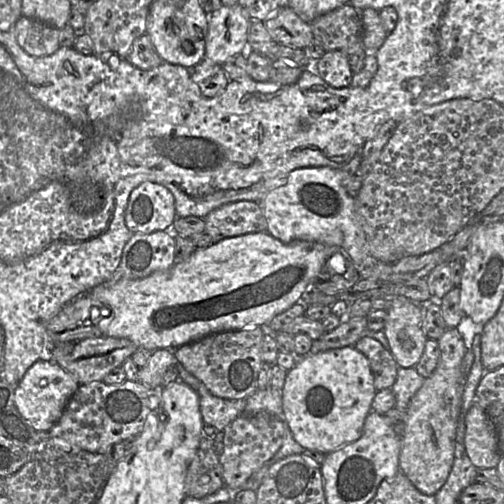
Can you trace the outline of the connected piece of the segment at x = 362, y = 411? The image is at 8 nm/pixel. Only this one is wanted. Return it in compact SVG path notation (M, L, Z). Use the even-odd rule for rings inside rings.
M354 346L330 349L317 354L300 356L295 366L287 371L282 388L285 420L294 439L307 450L317 450L325 455L360 439L364 422L373 411L372 403L377 390L368 358Z

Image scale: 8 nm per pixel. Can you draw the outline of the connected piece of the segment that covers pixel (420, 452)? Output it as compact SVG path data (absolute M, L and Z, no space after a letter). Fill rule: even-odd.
M448 328L438 339L440 350L439 362L433 374L424 379L422 387L412 397L404 420L404 431L400 436L400 471L423 494L434 496L446 482L454 462L455 438L458 418L461 413L462 396L466 383L461 365L467 351L463 338L455 328Z

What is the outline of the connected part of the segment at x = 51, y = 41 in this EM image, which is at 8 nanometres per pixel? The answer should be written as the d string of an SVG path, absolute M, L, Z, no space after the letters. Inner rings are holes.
M21 16L15 23L15 36L18 45L29 55L50 56L60 47L60 29Z

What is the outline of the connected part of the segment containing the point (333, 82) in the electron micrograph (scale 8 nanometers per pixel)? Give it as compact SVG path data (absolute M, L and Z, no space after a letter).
M326 51L313 63L313 69L327 84L337 89L350 86L354 74L347 55L340 51Z

